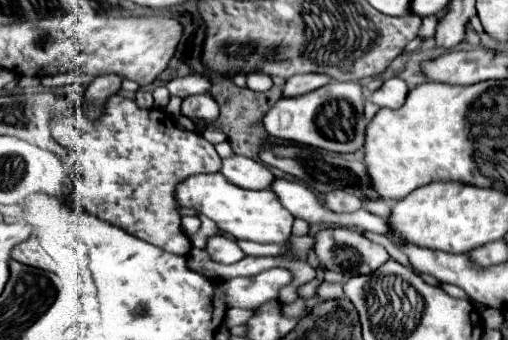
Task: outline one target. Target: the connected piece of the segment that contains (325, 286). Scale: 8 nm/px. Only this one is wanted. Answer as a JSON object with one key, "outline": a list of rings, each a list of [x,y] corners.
{"outline":[[[322,283],[316,291],[316,297],[320,301],[328,301],[328,299],[340,299],[344,297],[344,291],[342,291],[342,285],[338,283]]]}

